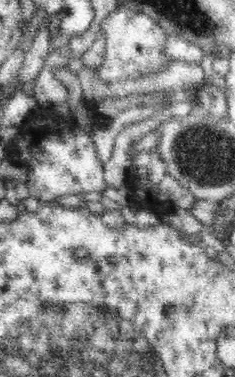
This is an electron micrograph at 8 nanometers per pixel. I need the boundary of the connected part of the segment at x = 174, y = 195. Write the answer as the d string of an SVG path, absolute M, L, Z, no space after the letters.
M157 150L138 152L136 156L130 156L131 175L129 177L128 189L131 194L128 206L132 208L150 209L159 216L170 209L184 209L190 211L191 206L198 206L203 201L195 198L188 192L186 187L176 178L167 173L165 162L158 156Z

